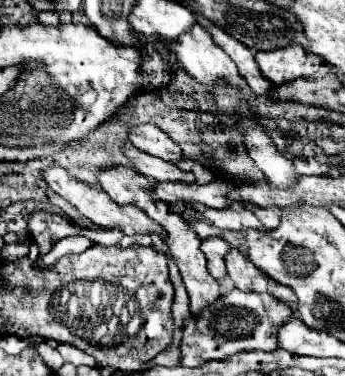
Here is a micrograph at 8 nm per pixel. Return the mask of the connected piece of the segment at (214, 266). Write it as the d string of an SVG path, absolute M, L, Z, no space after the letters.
M207 239L201 243L201 251L207 257L207 269L215 279L223 279L227 275L225 269L225 255L231 251L231 245L223 239Z

